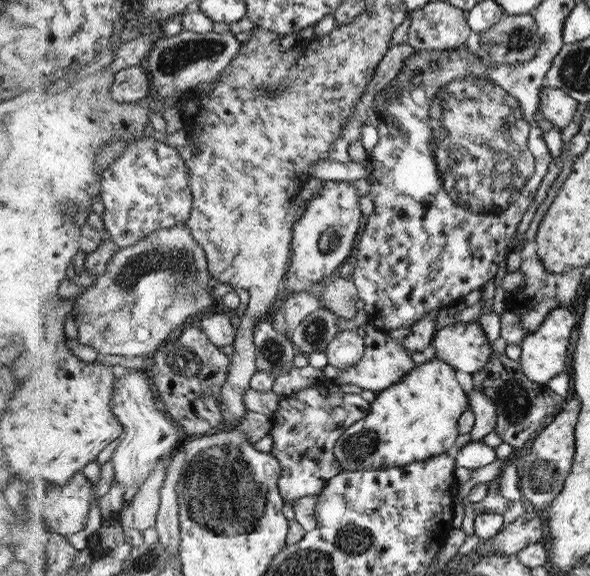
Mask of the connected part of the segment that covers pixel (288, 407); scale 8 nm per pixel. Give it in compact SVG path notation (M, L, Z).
M327 378L282 397L281 409L274 416L275 426L270 436L275 441L271 454L281 461L281 494L285 504L294 504L303 497L317 496L333 476L341 473L333 448L337 440L369 412L370 402L360 394L341 391L339 384Z

